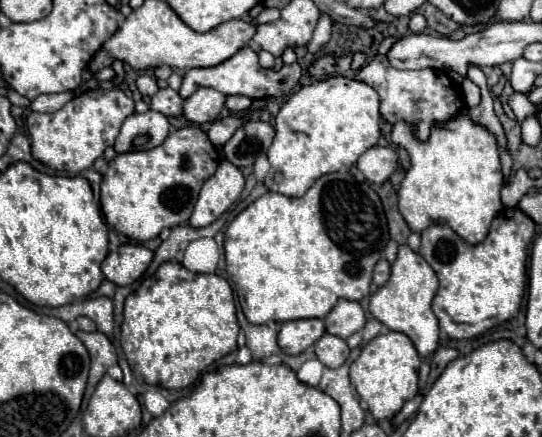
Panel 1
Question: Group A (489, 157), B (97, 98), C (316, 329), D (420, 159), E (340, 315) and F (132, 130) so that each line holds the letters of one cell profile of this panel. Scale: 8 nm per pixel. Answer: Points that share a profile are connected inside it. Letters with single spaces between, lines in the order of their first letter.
A D
B
C
E
F

